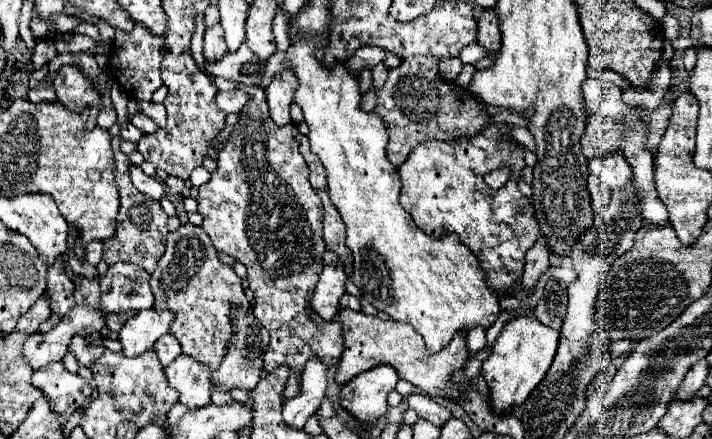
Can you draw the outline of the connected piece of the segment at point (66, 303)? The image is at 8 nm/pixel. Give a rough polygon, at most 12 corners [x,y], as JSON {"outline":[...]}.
{"outline":[[60,256],[48,269],[46,329],[74,307],[74,285]]}

